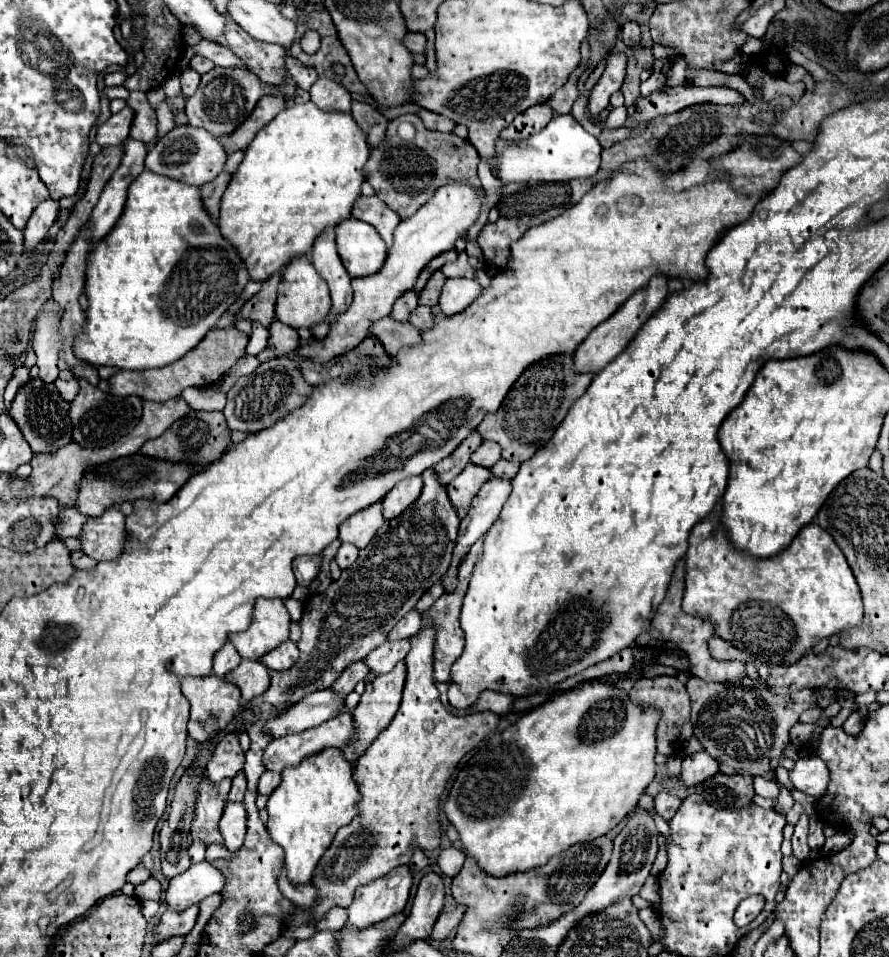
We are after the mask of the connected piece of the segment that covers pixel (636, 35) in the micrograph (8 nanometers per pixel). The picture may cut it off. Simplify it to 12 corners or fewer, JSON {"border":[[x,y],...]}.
{"border":[[636,21],[622,25],[622,41],[634,47],[640,41],[640,27]]}

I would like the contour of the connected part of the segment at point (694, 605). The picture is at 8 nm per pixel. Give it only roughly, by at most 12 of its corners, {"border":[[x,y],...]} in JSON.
{"border":[[720,505],[688,539],[682,609],[794,665],[862,623],[834,539],[806,525],[770,559]]}

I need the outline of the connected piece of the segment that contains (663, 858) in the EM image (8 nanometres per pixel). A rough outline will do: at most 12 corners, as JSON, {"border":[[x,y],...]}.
{"border":[[658,836],[659,852],[651,874],[659,876],[668,860],[665,839]]}

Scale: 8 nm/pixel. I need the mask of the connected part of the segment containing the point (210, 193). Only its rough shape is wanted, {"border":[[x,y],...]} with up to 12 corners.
{"border":[[222,171],[202,185],[202,199],[214,219],[218,219],[222,195],[232,175]]}

